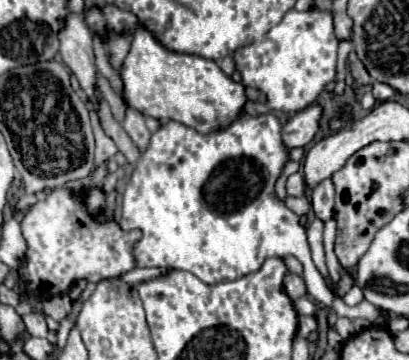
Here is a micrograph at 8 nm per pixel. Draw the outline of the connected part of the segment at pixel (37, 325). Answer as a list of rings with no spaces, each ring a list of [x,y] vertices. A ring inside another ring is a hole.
[[[28,313],[22,315],[22,323],[24,323],[24,331],[32,337],[48,337],[48,327],[46,321],[40,313]]]

